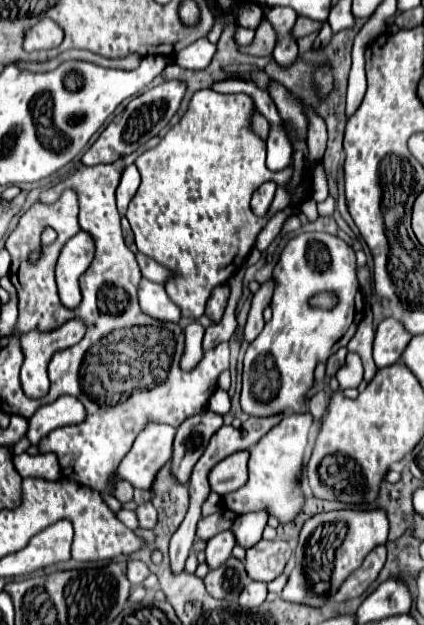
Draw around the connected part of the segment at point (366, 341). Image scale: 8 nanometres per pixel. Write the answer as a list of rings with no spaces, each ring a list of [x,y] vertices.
[[[366,311],[364,319],[360,321],[354,337],[350,339],[348,343],[348,351],[356,351],[360,353],[362,357],[362,365],[364,365],[364,381],[370,381],[374,377],[374,373],[378,371],[374,361],[372,361],[372,355],[370,355],[370,347],[372,347],[372,341],[374,341],[374,327],[372,327],[372,313]]]

